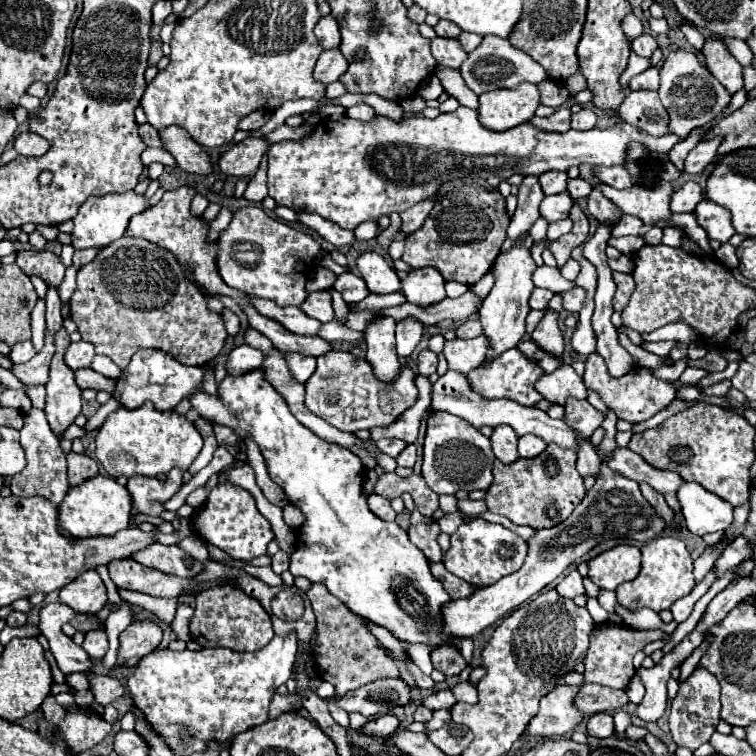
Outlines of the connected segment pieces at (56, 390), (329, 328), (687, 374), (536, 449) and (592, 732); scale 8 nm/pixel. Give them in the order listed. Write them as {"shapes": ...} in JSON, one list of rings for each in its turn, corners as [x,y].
{"shapes":[[[[64,328],[56,332],[56,354],[50,366],[50,380],[46,384],[46,418],[50,430],[60,438],[62,432],[74,424],[74,418],[80,414],[80,394],[82,390],[74,382],[74,372],[64,366],[64,352],[70,346],[70,336]]],[[[332,320],[332,322],[320,326],[320,338],[328,340],[328,342],[350,342],[350,344],[356,344],[356,342],[364,340],[364,334],[362,332],[354,332],[348,326],[338,324],[336,320]]],[[[686,368],[686,370],[682,372],[680,380],[682,380],[682,382],[698,382],[698,380],[702,380],[704,376],[708,376],[708,372],[706,372],[704,368]]],[[[532,434],[520,436],[520,440],[518,440],[518,454],[520,454],[522,458],[534,458],[534,456],[542,454],[544,448],[546,448],[544,440],[542,440],[542,438],[536,438],[536,436],[532,436]]],[[[596,712],[592,718],[588,718],[586,732],[588,732],[588,736],[596,736],[596,738],[612,736],[612,732],[614,732],[612,716],[608,712]]]]}

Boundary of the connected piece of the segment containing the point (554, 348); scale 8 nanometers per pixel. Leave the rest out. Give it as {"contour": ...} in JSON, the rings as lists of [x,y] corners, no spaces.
{"contour":[[[546,314],[540,324],[536,326],[536,330],[532,332],[532,340],[536,344],[540,344],[540,350],[556,356],[556,358],[562,358],[562,352],[564,352],[564,338],[562,338],[562,332],[558,328],[558,322],[556,322],[556,314]]]}

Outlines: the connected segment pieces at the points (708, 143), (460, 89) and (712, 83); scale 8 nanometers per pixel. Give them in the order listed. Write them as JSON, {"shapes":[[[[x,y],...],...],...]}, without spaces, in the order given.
{"shapes":[[[[720,138],[698,142],[690,150],[690,154],[686,156],[686,160],[684,160],[684,172],[686,174],[700,174],[700,172],[704,172],[706,166],[714,160],[714,154],[716,154],[720,142],[722,142]]],[[[438,64],[436,66],[436,76],[440,78],[446,94],[456,98],[462,106],[470,106],[470,108],[478,108],[480,106],[478,104],[478,96],[472,90],[468,90],[468,86],[462,82],[462,76],[460,76],[458,70],[452,70],[448,66],[440,66]]],[[[686,50],[670,52],[660,68],[660,100],[670,114],[670,132],[686,138],[694,128],[706,126],[712,122],[732,100],[728,90],[700,64],[696,54]]]]}

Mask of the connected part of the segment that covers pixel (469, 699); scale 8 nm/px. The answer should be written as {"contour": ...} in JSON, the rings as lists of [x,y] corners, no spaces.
{"contour":[[[462,682],[458,684],[454,690],[454,696],[458,702],[466,702],[466,704],[476,704],[478,702],[478,692],[474,686],[470,686],[468,682]]]}

